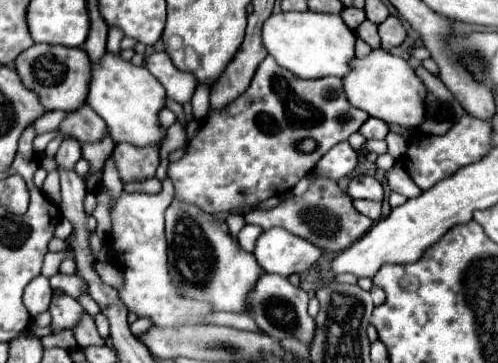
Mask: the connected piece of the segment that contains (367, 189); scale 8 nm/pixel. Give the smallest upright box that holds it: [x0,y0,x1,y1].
[348,175,382,201]

